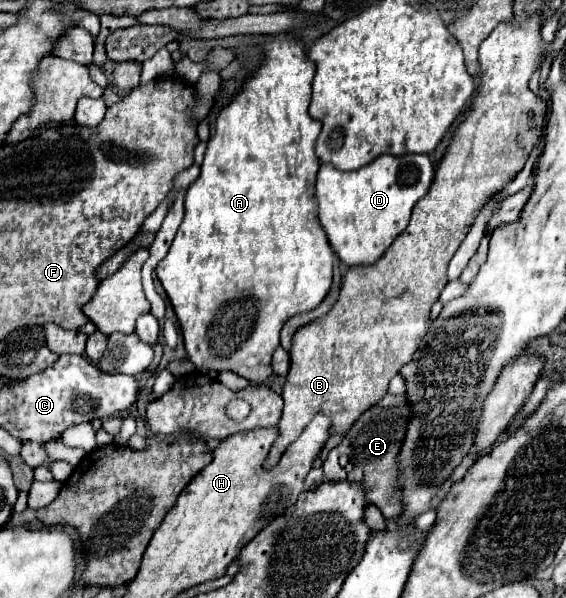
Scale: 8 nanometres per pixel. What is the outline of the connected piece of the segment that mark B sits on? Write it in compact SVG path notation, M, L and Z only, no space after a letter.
M533 16L521 26L517 22L499 24L479 48L481 76L479 90L471 100L471 108L465 120L455 128L451 146L443 160L435 168L435 180L427 196L413 208L411 222L401 232L387 252L371 266L353 266L343 278L341 294L335 306L321 320L301 326L291 342L291 366L283 384L281 398L285 402L283 416L279 422L279 438L269 452L269 468L277 466L281 454L291 442L299 438L303 428L315 414L331 418L331 434L347 434L347 430L359 420L359 416L377 404L389 388L393 376L411 362L423 336L429 332L429 312L441 290L447 286L447 264L465 240L471 224L475 222L481 208L489 198L507 186L517 172L525 166L529 152L535 148L547 102L539 100L527 86L535 64L541 60L541 18Z

